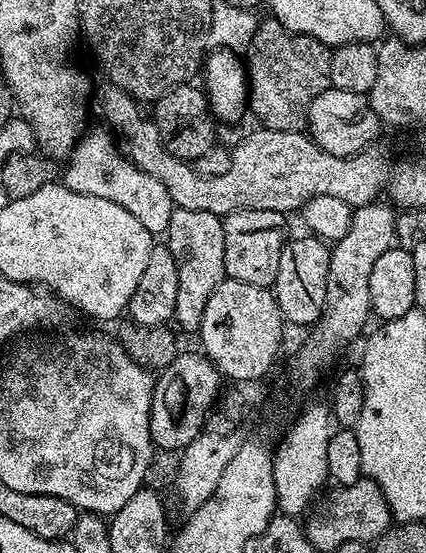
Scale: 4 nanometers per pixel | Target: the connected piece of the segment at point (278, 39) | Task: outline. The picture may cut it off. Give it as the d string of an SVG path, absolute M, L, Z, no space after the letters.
M274 19L260 20L255 26L251 39L251 69L249 65L249 113L255 116L260 126L273 131L294 133L306 122L307 109L311 100L331 88L329 63L332 50L322 41L306 37L303 33L290 33L280 21Z

